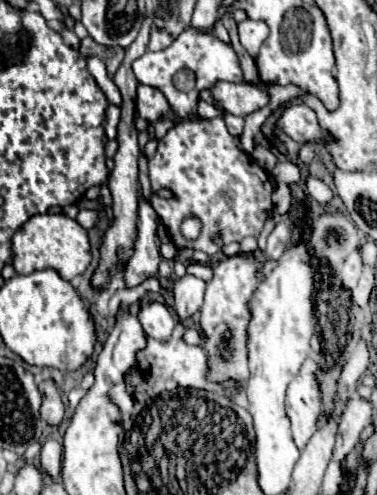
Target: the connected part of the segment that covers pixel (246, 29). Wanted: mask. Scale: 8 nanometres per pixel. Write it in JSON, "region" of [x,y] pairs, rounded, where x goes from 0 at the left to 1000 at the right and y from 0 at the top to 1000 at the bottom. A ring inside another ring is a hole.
{"region":[[[653,38],[642,46],[631,46],[631,67],[637,67],[637,87],[642,95],[658,103],[658,111],[668,119],[684,115],[690,91],[700,87],[700,79],[711,75],[711,55],[700,42],[668,42]]]}

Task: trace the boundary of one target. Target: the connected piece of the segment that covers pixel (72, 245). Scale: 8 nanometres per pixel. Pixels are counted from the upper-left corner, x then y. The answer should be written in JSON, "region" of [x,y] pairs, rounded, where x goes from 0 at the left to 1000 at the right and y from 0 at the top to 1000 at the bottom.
{"region":[[[90,434],[80,438],[32,479],[32,511],[37,511],[37,543],[48,556],[74,556],[101,543],[143,543],[164,564],[186,568],[202,556],[218,556],[239,527],[239,495],[228,463],[218,463],[196,442],[159,434]]]}

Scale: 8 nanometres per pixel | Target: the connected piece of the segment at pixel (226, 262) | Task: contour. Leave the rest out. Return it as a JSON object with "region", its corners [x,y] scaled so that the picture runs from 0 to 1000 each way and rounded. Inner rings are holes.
{"region":[[[637,511],[621,519],[599,519],[573,531],[562,568],[546,572],[546,596],[541,616],[531,620],[531,665],[546,677],[541,685],[541,709],[557,725],[557,749],[546,766],[562,774],[599,774],[621,770],[621,782],[594,786],[594,798],[605,806],[631,806],[647,794],[647,782],[663,766],[658,749],[658,709],[653,709],[653,661],[663,644],[663,596],[684,584],[684,572],[695,568],[684,560],[684,547],[695,543],[695,531],[679,527],[668,511]]]}

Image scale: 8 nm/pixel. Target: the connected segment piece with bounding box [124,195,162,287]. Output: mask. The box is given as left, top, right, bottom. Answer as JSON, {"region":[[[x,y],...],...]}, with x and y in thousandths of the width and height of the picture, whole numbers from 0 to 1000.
{"region":[[[371,394],[371,418],[366,418],[366,483],[361,503],[345,527],[334,531],[329,568],[340,580],[361,580],[382,572],[398,560],[419,556],[419,531],[424,531],[424,503],[414,487],[414,426],[403,414]]]}

